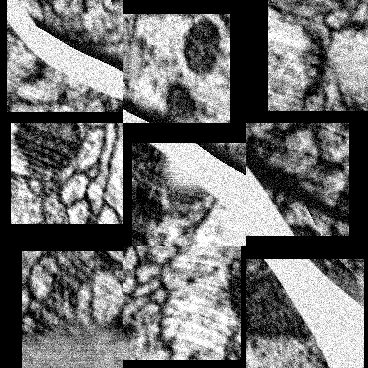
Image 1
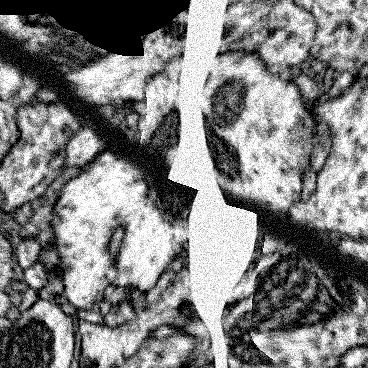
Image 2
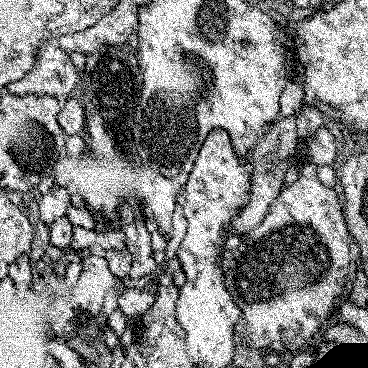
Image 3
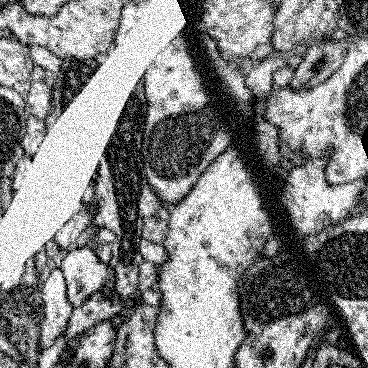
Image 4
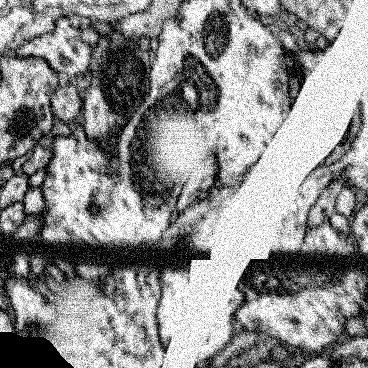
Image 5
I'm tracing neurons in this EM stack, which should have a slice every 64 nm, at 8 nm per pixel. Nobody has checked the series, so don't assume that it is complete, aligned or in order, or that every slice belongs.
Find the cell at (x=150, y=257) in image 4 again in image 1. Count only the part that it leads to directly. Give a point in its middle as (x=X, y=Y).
(x=163, y=251)

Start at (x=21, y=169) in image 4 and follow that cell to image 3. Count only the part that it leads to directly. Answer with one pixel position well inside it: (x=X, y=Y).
(x=53, y=207)

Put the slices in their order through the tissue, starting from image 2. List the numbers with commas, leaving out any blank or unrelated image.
2, 5, 3, 1, 4

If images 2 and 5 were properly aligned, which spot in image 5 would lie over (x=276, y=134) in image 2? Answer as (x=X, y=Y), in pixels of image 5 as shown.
(x=263, y=74)

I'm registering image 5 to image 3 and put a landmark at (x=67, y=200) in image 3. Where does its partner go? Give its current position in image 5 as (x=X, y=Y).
(x=35, y=182)

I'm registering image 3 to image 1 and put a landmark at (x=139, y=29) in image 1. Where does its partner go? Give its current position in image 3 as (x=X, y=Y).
(x=141, y=13)

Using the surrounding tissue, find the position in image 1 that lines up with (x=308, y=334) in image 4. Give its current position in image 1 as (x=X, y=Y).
(x=314, y=358)

